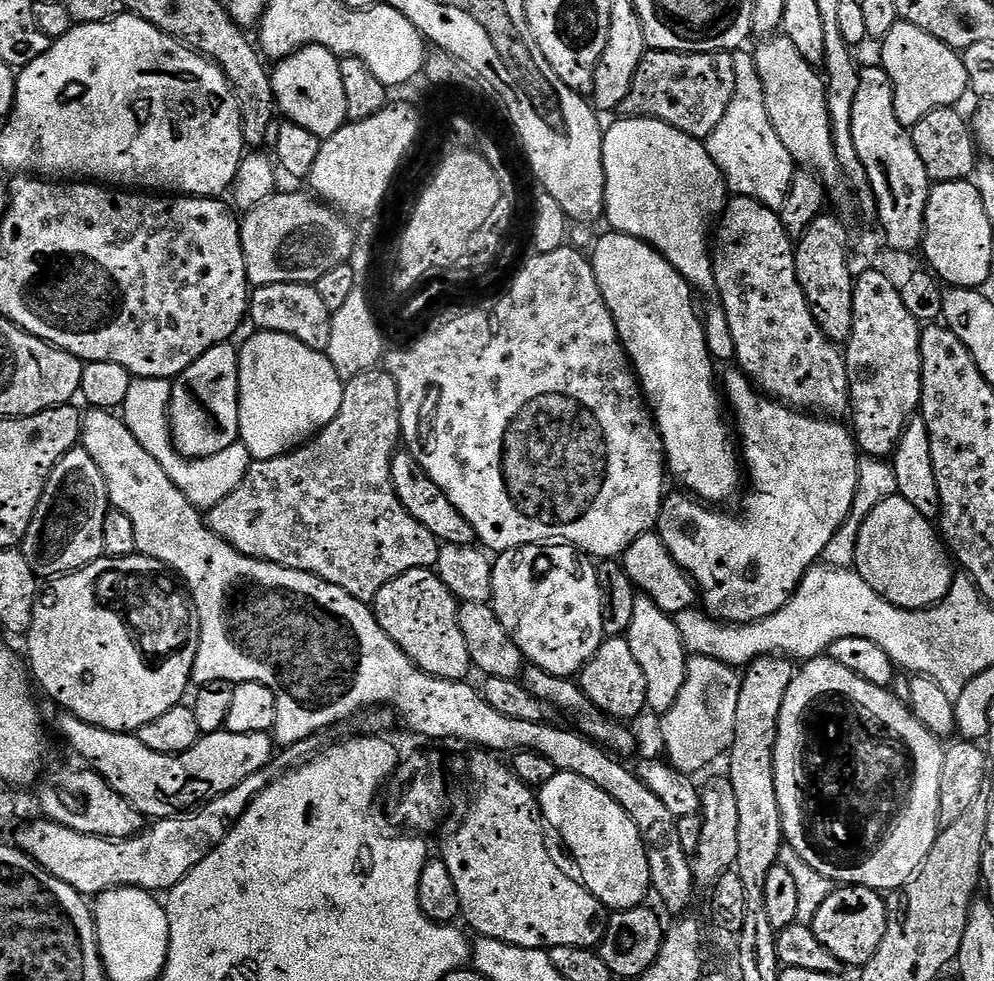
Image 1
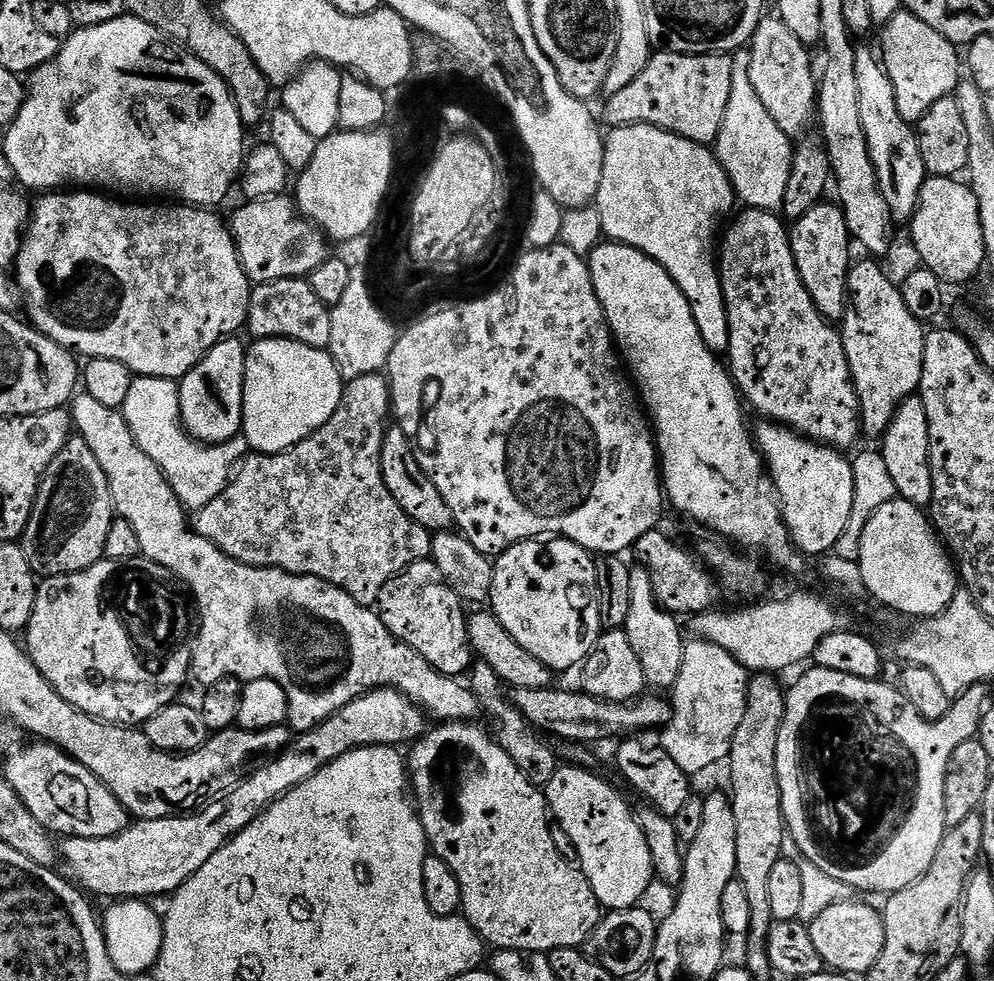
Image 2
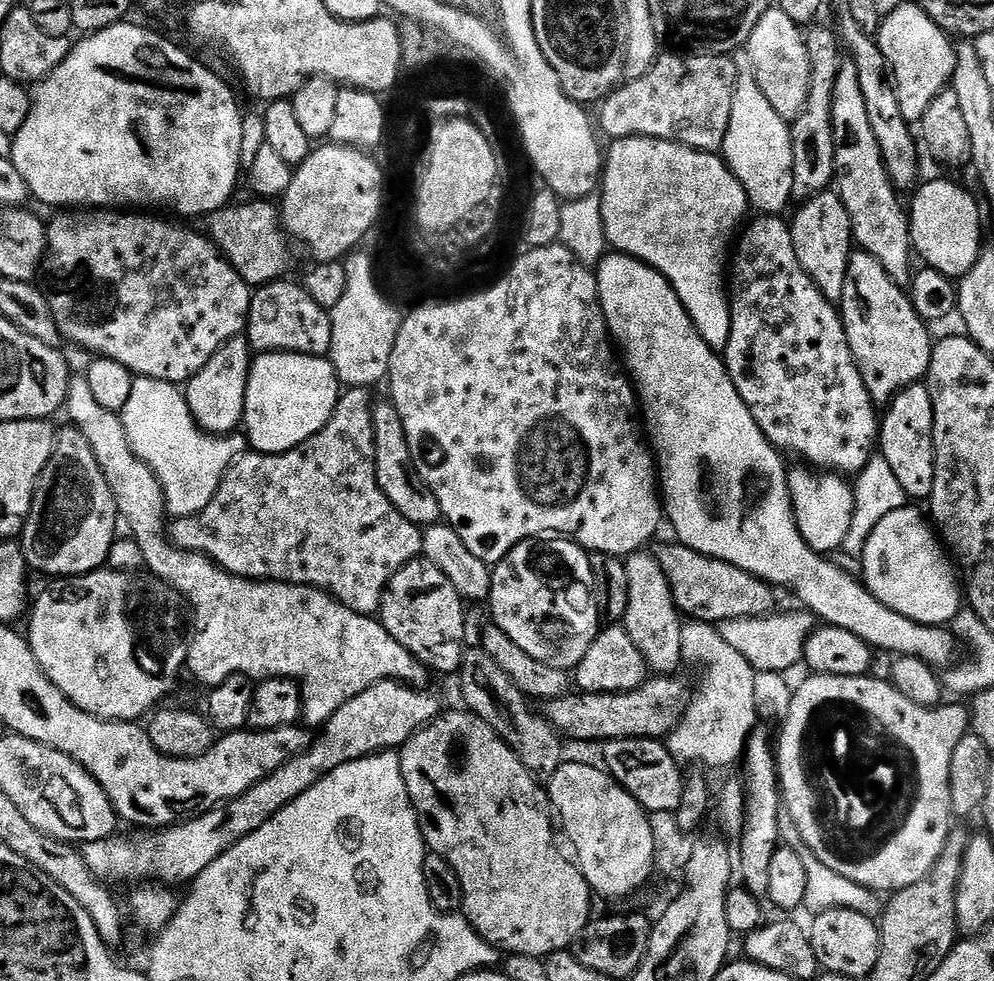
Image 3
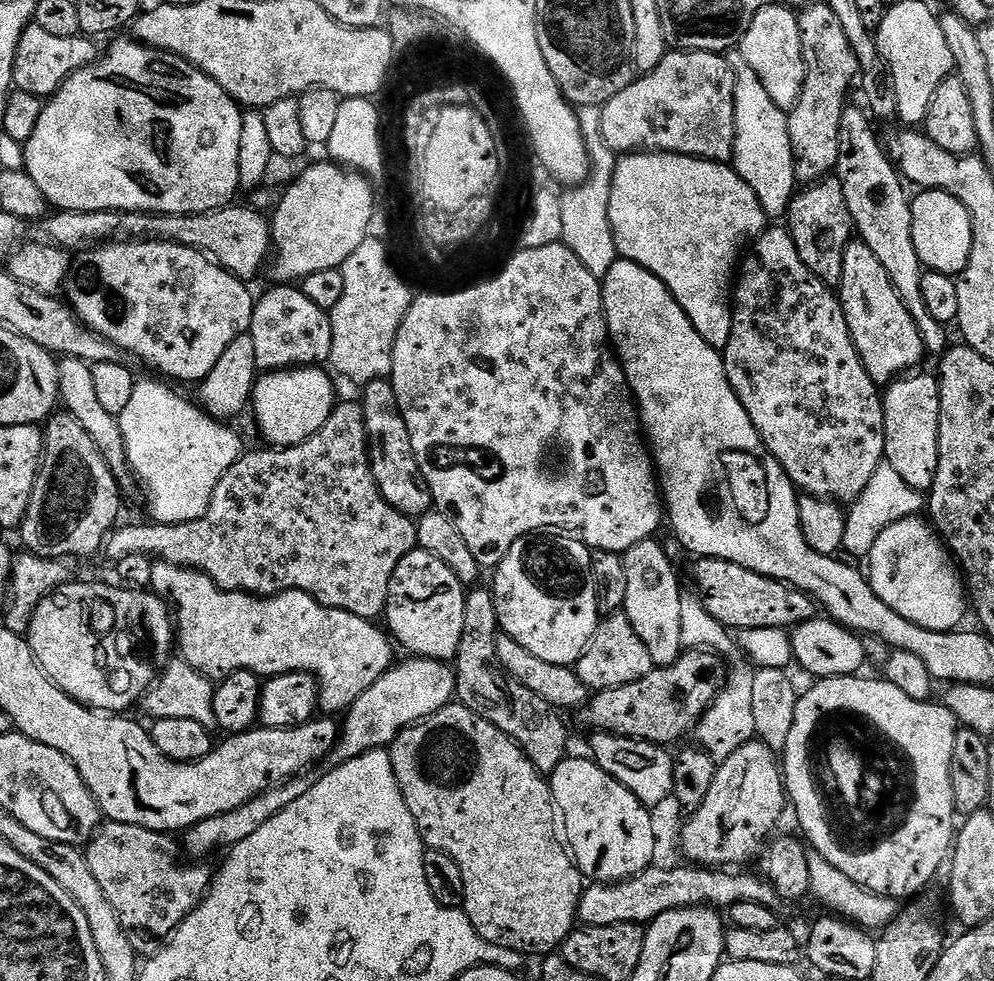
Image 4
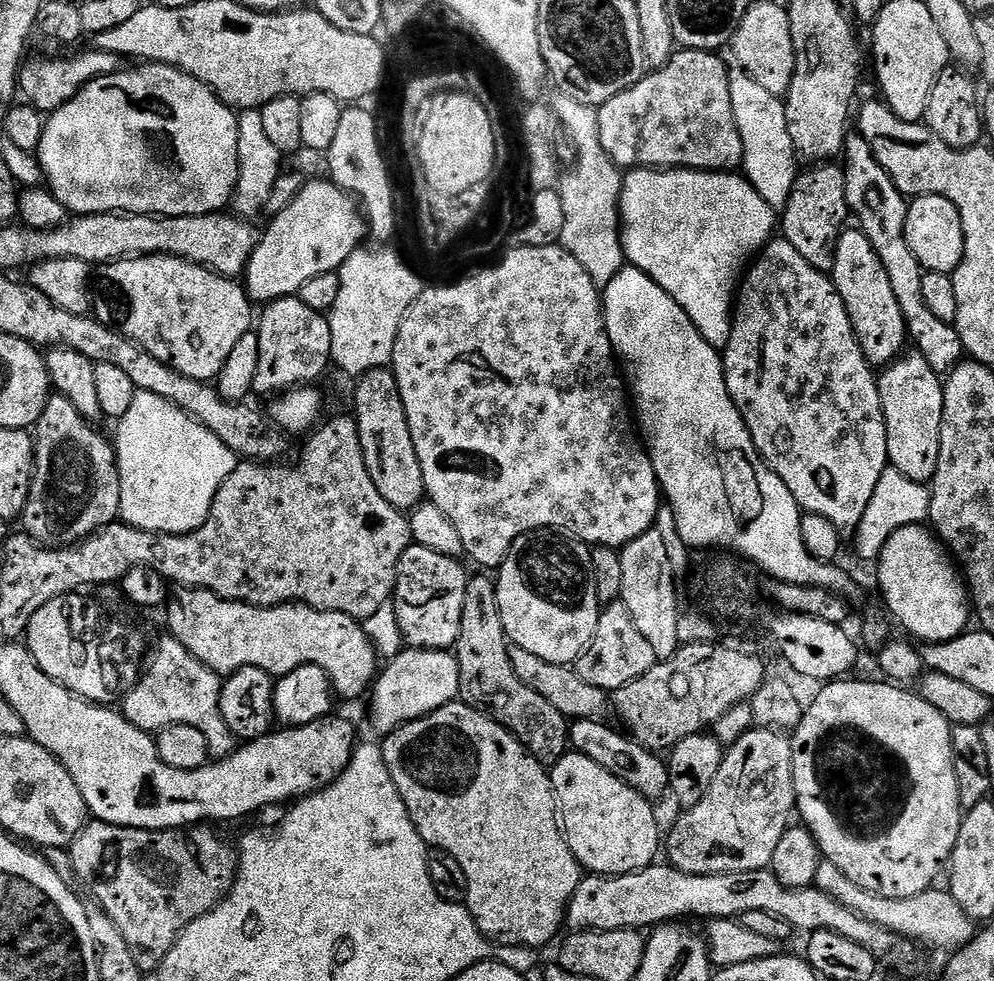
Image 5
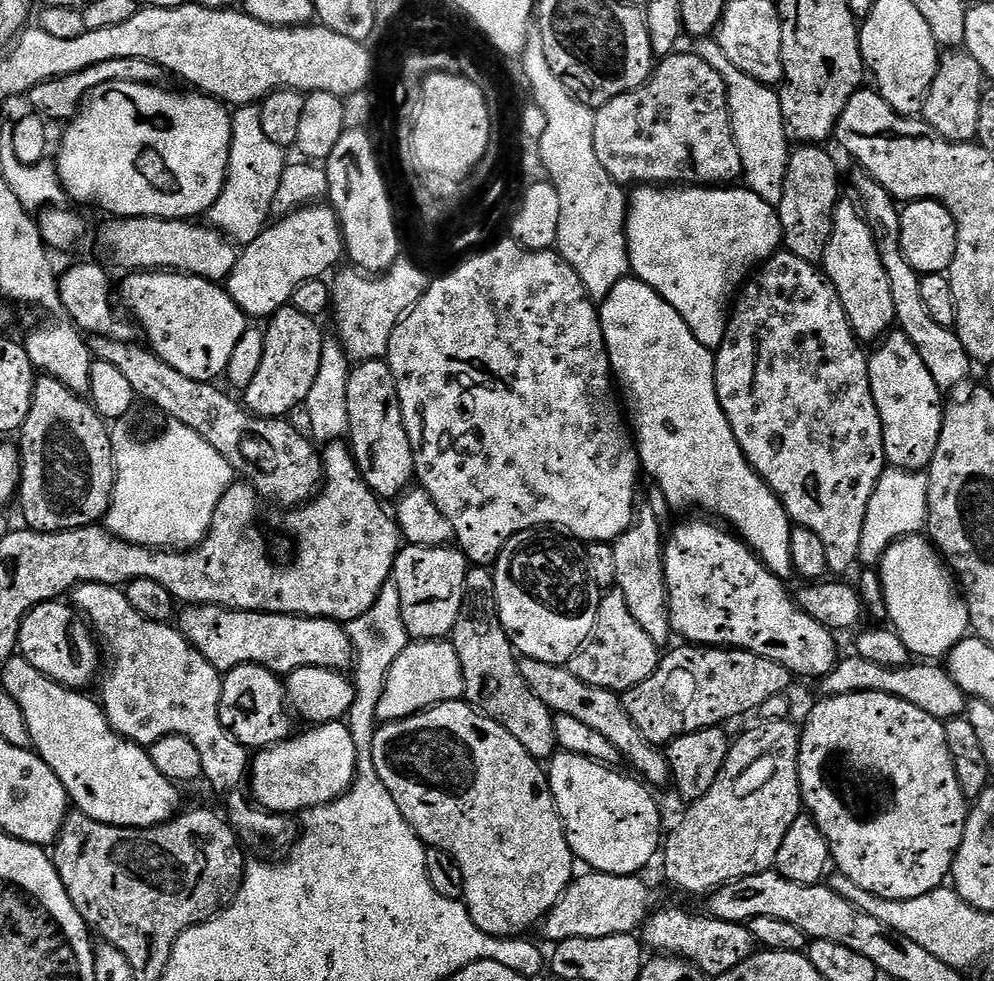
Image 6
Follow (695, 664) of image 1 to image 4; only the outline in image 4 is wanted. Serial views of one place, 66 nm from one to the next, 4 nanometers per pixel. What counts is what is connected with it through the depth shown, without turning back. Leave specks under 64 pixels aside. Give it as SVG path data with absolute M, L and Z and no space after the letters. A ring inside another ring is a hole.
M683 589L679 601L681 603L681 639L683 649L687 651L709 650L724 657L730 663L725 684L706 714L694 729L697 745L719 764L734 754L734 751L755 739L756 723L753 715L753 685L755 669L744 659L737 641L731 631L705 610L703 599L693 590Z

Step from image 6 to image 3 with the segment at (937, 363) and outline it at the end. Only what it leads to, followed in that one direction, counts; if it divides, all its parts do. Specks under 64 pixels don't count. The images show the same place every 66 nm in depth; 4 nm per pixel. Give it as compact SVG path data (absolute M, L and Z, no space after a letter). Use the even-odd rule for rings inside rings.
M851 58L840 61L838 78L834 82L832 121L836 167L834 190L846 206L846 214L850 214L852 239L858 245L859 251L869 252L871 256L878 258L878 262L882 262L882 270L890 274L894 283L901 286L911 285L914 275L914 249L910 216L905 205L904 208L900 205L901 193L888 177L878 138L874 138L874 130L870 126L866 98L862 94L862 82L858 82L858 66Z

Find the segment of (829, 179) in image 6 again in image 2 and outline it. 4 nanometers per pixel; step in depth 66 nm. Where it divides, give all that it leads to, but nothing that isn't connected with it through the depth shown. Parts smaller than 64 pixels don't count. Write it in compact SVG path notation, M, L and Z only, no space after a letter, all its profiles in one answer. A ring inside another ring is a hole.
M821 202L815 204L802 218L796 220L790 228L792 253L802 278L802 286L814 298L814 306L829 322L843 321L848 305L848 269L854 263L852 257L853 241L848 235L844 209L839 203Z

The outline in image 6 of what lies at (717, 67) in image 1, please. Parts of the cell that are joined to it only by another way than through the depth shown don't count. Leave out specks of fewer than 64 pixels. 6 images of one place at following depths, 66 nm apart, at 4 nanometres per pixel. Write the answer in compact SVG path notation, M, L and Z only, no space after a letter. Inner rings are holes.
M677 50L672 55L663 57L653 67L652 76L646 83L626 94L618 94L618 98L610 98L610 102L606 102L606 106L595 109L594 150L598 153L598 160L602 162L602 166L606 166L606 172L610 174L610 178L614 178L622 186L629 186L628 184L632 184L631 186L668 186L673 182L683 182L688 186L728 186L743 177L742 154L738 154L738 142L734 138L726 82L722 74L714 66L710 66L710 62L706 62L696 55L695 51L684 51Z

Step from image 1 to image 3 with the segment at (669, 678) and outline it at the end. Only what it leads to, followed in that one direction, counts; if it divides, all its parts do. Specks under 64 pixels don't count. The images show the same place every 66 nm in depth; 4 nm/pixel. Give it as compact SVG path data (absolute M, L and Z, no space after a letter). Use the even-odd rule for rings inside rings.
M651 551L633 552L627 557L624 569L628 579L628 613L623 628L634 638L634 646L642 650L642 658L656 674L672 674L682 664L682 616L678 611L666 574Z

